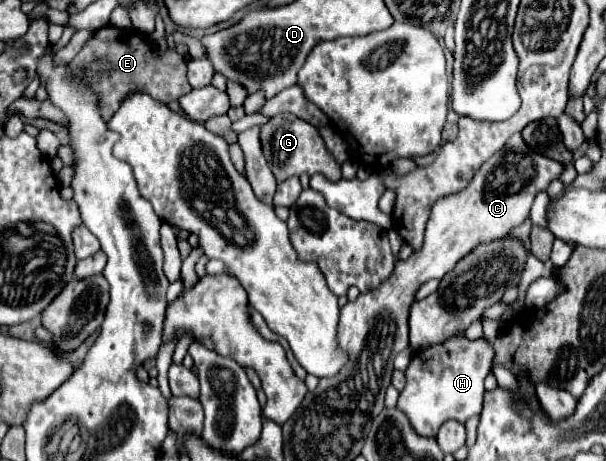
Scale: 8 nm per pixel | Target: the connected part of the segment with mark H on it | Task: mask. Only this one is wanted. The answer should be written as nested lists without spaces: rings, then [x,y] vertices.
[[[454,335],[436,347],[428,347],[416,353],[406,369],[406,387],[400,393],[398,407],[408,415],[416,433],[436,437],[440,425],[448,419],[466,423],[472,415],[482,411],[484,379],[492,371],[494,351],[492,345],[480,337],[470,341],[462,335]]]

